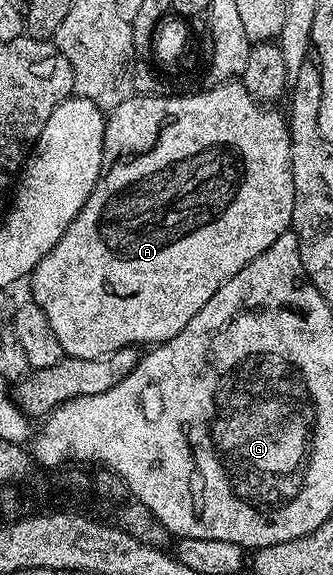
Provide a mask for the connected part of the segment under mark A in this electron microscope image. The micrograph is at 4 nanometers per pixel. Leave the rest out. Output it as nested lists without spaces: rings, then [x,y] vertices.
[[[240,79],[228,80],[226,84],[215,84],[204,90],[188,94],[161,94],[165,96],[149,96],[150,94],[134,94],[119,106],[115,106],[105,121],[105,137],[103,138],[103,162],[101,176],[97,185],[91,190],[87,202],[79,210],[77,217],[67,226],[63,238],[55,242],[55,246],[35,266],[28,277],[27,285],[33,291],[32,303],[39,305],[43,314],[47,314],[47,322],[51,322],[51,330],[55,330],[55,338],[59,338],[59,346],[66,356],[75,358],[95,358],[110,356],[115,350],[129,348],[140,344],[156,346],[175,338],[207,302],[211,302],[211,294],[230,280],[251,258],[263,254],[275,238],[290,231],[295,210],[295,182],[291,170],[291,150],[289,149],[289,126],[284,115],[281,116],[273,106],[262,106],[242,86]]]

